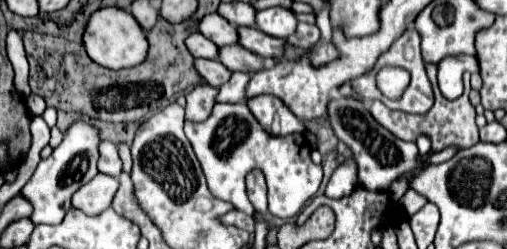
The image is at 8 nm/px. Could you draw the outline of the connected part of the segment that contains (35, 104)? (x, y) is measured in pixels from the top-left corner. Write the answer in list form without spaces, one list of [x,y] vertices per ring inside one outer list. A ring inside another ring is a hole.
[[[30,94],[30,96],[26,98],[26,106],[28,106],[28,110],[30,110],[30,114],[32,114],[32,116],[42,114],[42,112],[44,112],[44,108],[46,108],[44,100],[42,100],[38,94]]]

